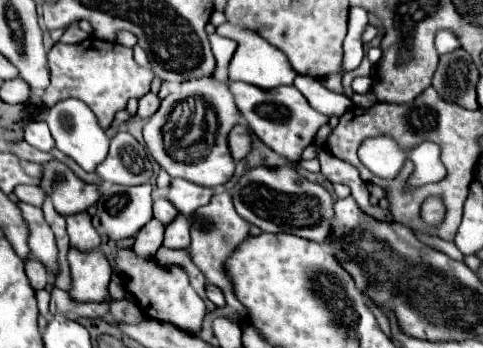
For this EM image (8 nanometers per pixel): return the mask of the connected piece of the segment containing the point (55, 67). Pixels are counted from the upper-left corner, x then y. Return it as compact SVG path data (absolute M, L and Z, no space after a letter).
M96 38L78 44L54 44L54 48L48 52L48 66L50 86L42 96L44 104L54 106L56 100L78 98L90 106L104 130L112 124L114 114L126 108L130 98L142 98L150 92L150 82L154 78L154 72L150 68L136 64L132 48L116 42L102 42Z

